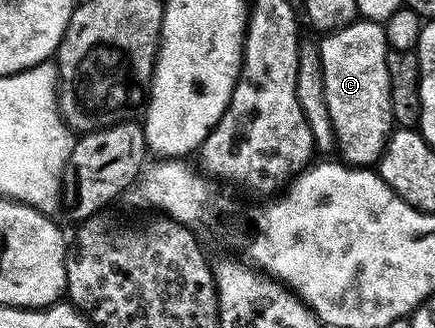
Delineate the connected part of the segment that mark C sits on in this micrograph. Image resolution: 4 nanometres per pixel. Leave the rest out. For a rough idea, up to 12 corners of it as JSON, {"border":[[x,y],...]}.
{"border":[[378,21],[320,39],[337,152],[380,159],[395,128]]}

